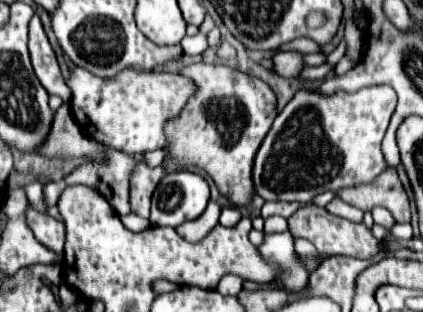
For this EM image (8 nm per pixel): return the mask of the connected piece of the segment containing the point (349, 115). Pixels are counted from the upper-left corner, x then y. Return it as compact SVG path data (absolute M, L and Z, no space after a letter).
M385 85L365 87L355 93L337 91L335 95L319 95L317 91L299 89L295 97L285 105L281 117L275 117L271 131L267 133L263 145L257 151L253 165L255 191L265 201L299 201L309 203L315 195L323 191L339 191L343 187L353 187L361 183L371 183L379 173L385 171L385 161L381 153L381 141L385 137L389 119L395 111L395 91Z

